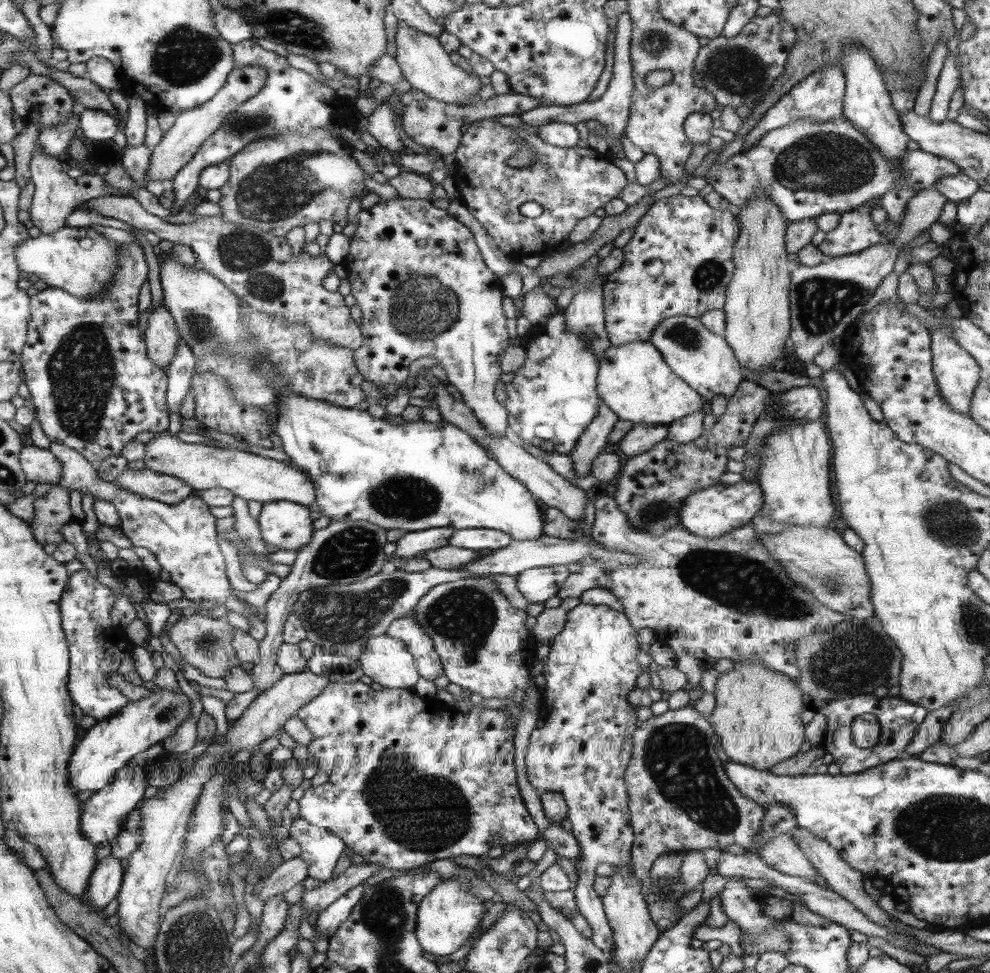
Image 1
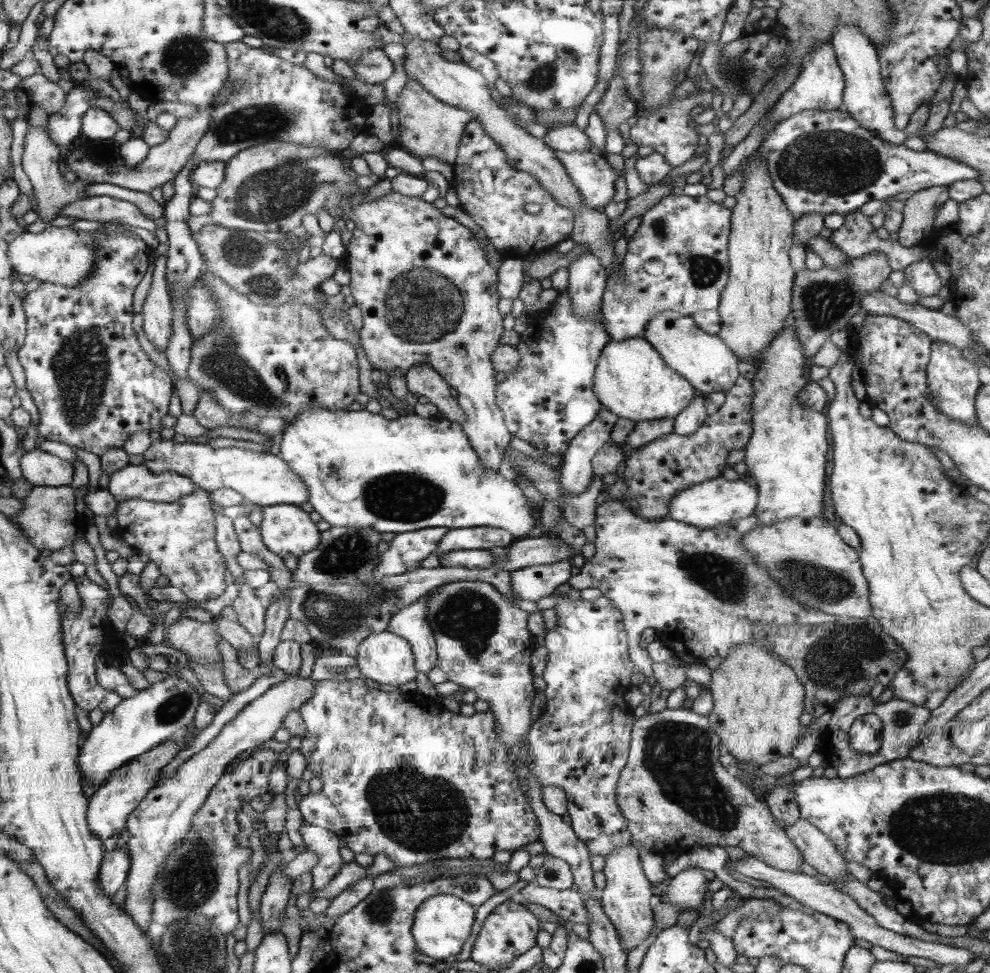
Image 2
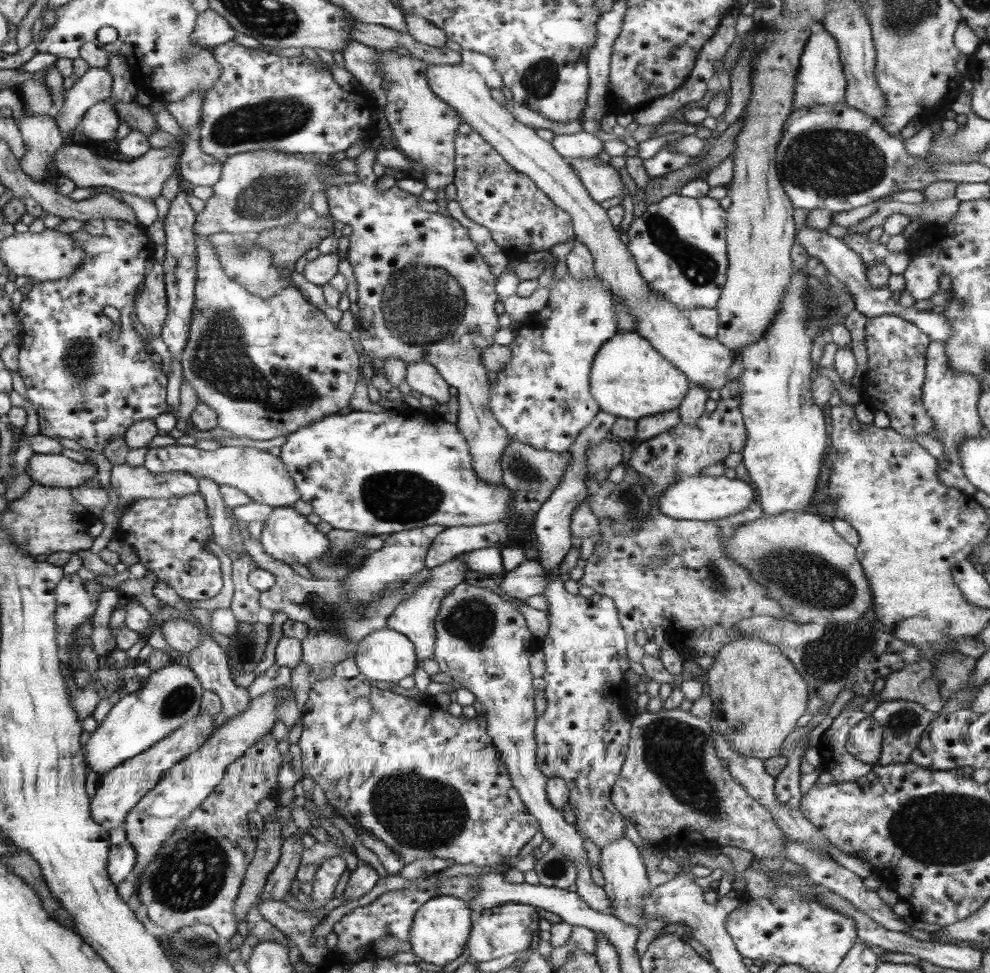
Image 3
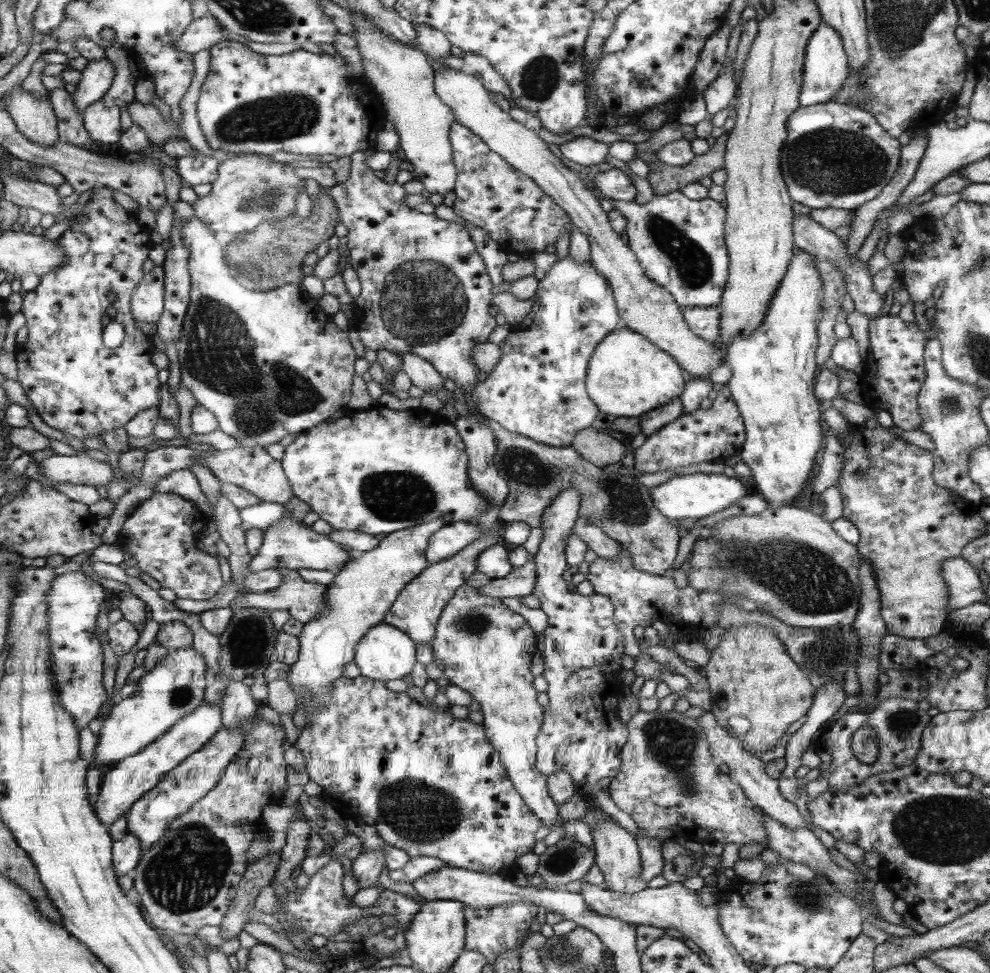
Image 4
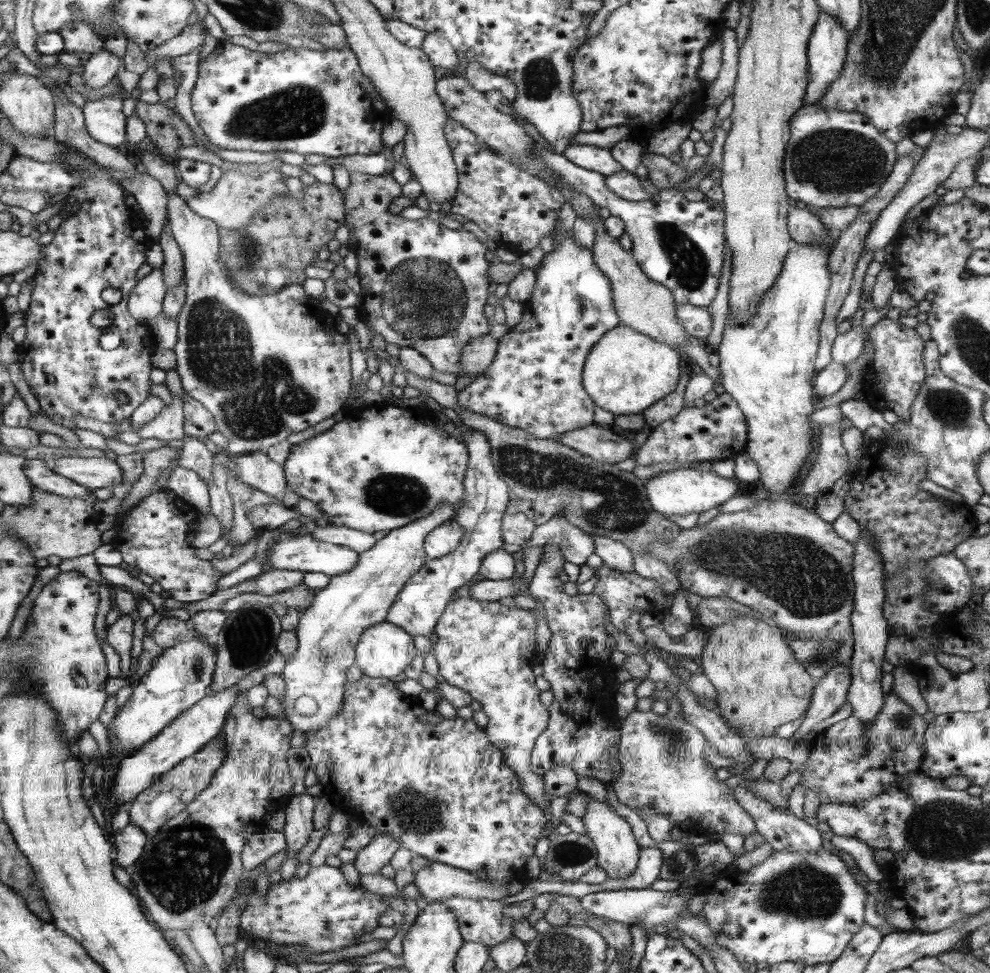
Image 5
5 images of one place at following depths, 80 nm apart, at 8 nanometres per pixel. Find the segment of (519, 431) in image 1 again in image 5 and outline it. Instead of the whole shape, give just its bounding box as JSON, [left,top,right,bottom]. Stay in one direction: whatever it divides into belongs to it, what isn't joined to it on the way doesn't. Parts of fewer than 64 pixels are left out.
[457,222,621,441]

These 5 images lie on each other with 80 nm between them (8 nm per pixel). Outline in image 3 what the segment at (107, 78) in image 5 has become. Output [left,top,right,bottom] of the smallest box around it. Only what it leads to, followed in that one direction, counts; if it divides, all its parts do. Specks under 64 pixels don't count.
[57,67,113,138]

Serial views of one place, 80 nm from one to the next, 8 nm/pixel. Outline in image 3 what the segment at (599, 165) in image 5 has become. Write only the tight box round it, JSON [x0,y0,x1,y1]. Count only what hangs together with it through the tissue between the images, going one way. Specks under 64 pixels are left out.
[551,130,603,159]

